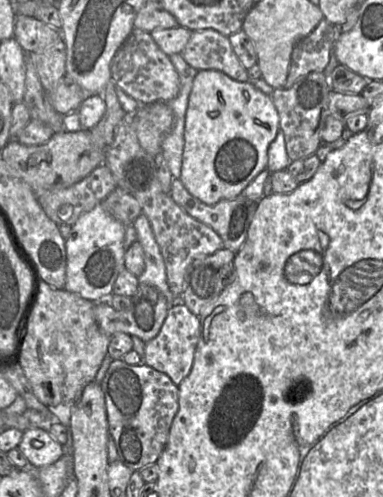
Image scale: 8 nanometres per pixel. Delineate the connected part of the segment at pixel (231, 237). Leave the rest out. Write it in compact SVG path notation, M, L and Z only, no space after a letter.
M173 178L170 193L173 200L187 214L210 226L222 239L224 248L237 253L244 244L249 225L256 212L258 202L252 201L241 194L235 199L224 199L215 205L207 205L191 195L180 179Z

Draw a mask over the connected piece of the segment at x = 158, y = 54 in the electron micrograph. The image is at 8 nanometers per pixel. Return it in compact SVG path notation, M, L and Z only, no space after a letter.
M134 30L113 57L111 79L116 87L121 88L140 105L171 101L180 91L179 75L170 62L170 57L158 47L151 33L143 30Z

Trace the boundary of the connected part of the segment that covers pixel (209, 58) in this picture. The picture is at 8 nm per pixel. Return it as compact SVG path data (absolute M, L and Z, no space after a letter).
M213 29L192 31L180 53L192 68L220 71L238 82L249 82L247 70L242 66L229 42L229 37Z

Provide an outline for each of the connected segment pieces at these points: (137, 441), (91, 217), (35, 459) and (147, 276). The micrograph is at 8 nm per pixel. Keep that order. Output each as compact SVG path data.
M123 359L111 362L100 384L105 396L108 431L115 442L118 460L133 471L156 463L179 408L178 385L146 364L129 365Z
M101 204L81 215L71 227L66 245L66 283L65 290L78 294L84 299L98 302L102 297L113 294L113 286L119 273L125 268L124 236L126 226L105 211Z
M46 427L24 431L18 448L28 460L30 469L51 465L65 454L65 447L51 436Z
M141 214L132 225L136 229L137 240L145 254L145 270L138 277L139 284L155 287L165 296L170 306L175 304L179 300L169 288L165 262L148 218Z

